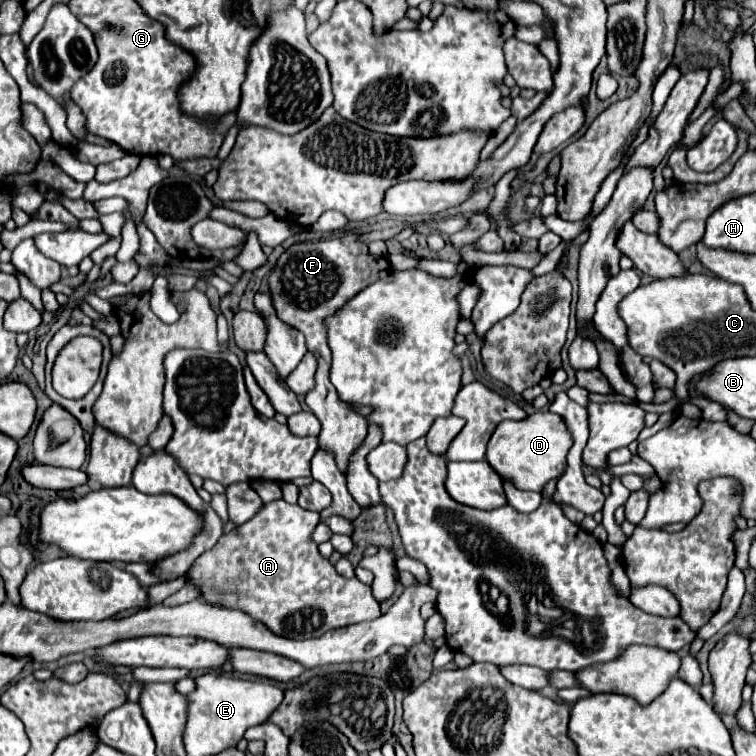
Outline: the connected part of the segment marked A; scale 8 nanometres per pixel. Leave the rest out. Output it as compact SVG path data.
M283 498L267 502L259 512L241 526L235 526L231 532L223 534L219 542L201 554L197 562L185 572L191 584L199 586L201 598L207 604L217 604L223 608L239 608L249 614L253 620L265 624L273 634L293 640L317 638L327 630L375 620L381 616L379 602L375 600L371 586L361 584L357 578L343 578L337 574L335 566L329 564L317 550L317 544L311 540L315 526L319 524L319 514L301 508L299 504L287 504Z

